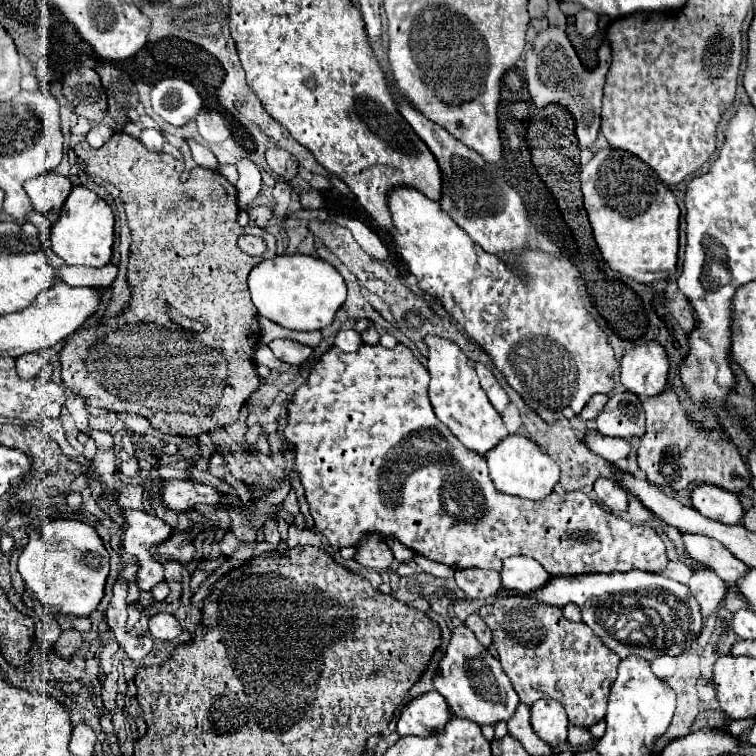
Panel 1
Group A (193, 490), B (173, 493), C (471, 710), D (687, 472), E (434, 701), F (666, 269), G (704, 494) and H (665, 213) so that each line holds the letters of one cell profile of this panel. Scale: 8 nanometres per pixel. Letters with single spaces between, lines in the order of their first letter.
A B
C
D
E
F H
G

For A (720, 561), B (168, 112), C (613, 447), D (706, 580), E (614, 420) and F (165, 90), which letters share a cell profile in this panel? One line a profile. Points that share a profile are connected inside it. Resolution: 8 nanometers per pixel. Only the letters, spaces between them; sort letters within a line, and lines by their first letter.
A
B F
C
D
E

